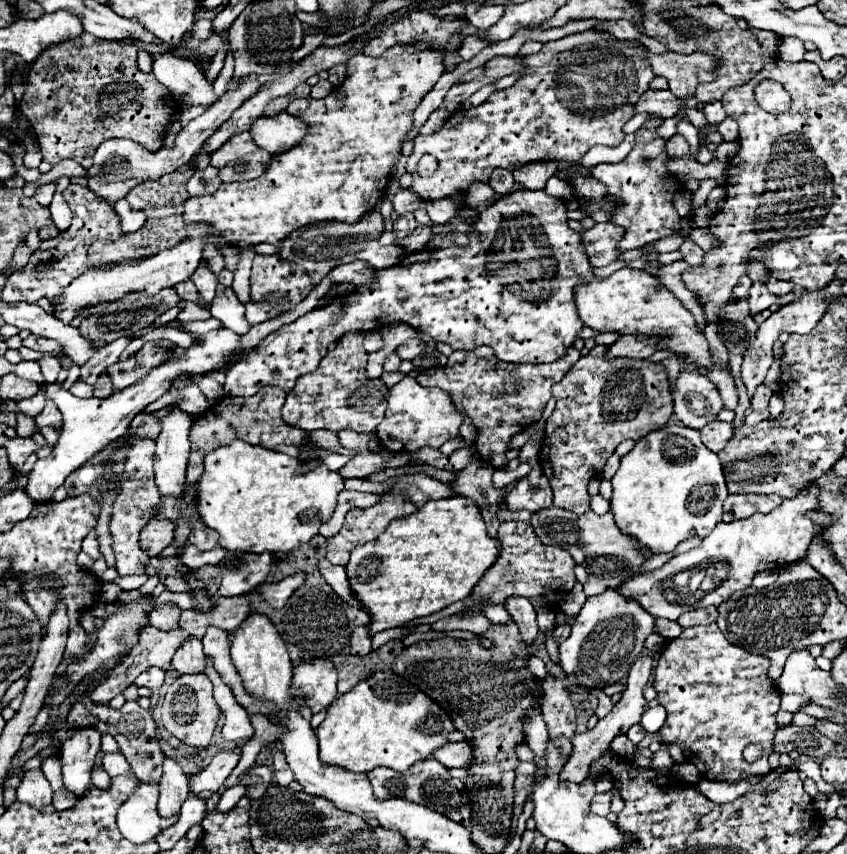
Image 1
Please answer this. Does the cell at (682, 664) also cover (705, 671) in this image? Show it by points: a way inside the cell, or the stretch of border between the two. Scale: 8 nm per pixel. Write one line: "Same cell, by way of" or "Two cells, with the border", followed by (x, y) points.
Same cell, by way of (692, 664)

